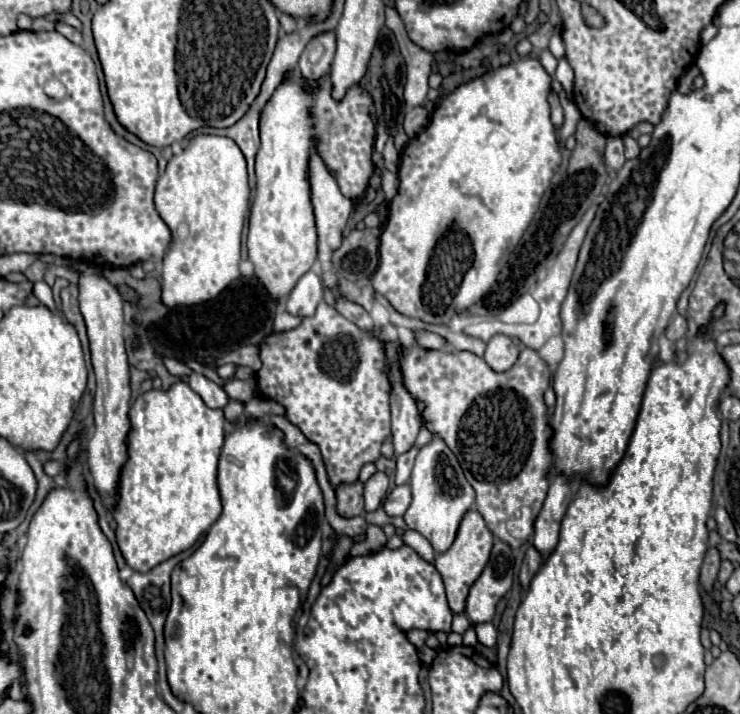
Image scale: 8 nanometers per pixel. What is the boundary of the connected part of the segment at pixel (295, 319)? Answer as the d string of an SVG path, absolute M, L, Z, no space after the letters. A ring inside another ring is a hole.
M279 310L277 316L275 316L275 326L273 326L273 330L277 330L277 332L285 332L285 330L297 328L299 324L301 324L301 318L299 318L299 316L291 316L289 312Z

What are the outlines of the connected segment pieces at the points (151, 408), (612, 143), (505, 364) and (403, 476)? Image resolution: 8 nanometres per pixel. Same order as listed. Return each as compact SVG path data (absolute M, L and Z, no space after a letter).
M183 380L167 390L149 390L131 406L129 460L119 480L119 504L113 510L117 522L117 544L127 564L137 572L149 572L155 564L191 548L199 536L219 518L221 496L217 488L217 460L225 438L225 418L221 410L209 408L203 398Z
M607 138L607 146L605 146L605 166L609 170L619 170L623 166L623 142L621 138Z
M499 334L489 340L487 352L483 358L495 372L505 372L517 362L517 356L519 356L519 350L513 344L513 340L509 336Z
M411 446L407 452L397 456L397 468L395 468L395 482L405 484L413 470L413 460L417 456L417 446Z

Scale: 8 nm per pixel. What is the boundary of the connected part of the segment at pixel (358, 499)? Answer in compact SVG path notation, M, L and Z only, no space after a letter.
M363 482L353 484L339 484L335 486L337 496L337 512L345 518L361 516L363 510Z

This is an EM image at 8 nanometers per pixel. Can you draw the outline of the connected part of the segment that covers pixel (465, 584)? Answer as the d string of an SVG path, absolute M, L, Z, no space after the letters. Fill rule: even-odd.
M467 510L467 514L463 516L459 530L457 530L457 538L451 544L451 548L443 554L437 556L435 560L435 568L439 570L443 584L445 584L445 592L447 592L447 600L449 600L449 608L453 612L463 612L465 610L465 600L467 600L467 592L471 588L471 584L479 578L479 574L483 572L485 564L489 562L491 556L491 548L493 548L493 534L489 532L483 516L477 510Z

